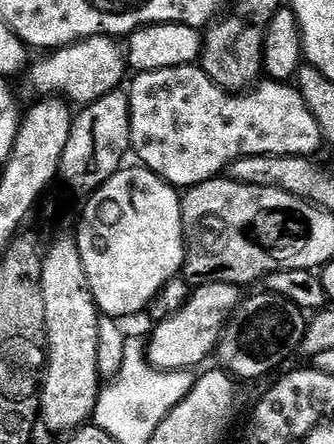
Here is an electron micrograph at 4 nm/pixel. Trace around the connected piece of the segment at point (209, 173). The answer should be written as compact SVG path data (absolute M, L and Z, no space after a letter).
M197 64L185 65L184 67L164 67L160 71L148 71L147 73L137 74L133 78L135 81L129 82L128 96L130 98L130 143L133 156L138 156L143 166L151 169L156 176L168 184L185 191L191 185L199 185L205 181L211 181L213 177L219 176L214 172L214 89L218 86L205 71Z

